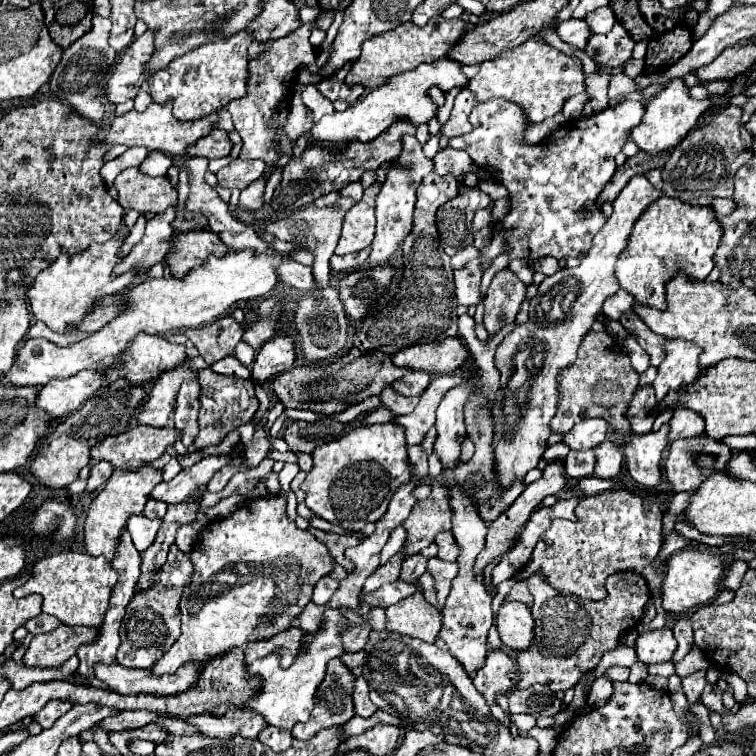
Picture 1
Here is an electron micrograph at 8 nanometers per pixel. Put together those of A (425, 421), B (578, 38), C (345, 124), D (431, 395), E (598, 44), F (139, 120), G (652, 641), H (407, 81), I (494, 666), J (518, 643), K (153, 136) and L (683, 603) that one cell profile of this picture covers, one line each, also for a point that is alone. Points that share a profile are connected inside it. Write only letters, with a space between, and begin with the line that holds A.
A D
B
C H
E
F K
G
I
J
L

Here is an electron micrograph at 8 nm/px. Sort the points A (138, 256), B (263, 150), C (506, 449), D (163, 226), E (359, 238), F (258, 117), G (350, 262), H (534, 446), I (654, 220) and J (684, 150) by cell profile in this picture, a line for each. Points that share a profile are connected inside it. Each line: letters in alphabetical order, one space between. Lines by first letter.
A D
B F
C H
E
G
I
J

